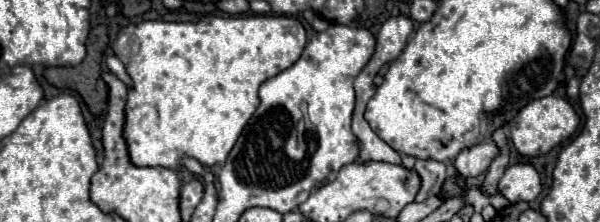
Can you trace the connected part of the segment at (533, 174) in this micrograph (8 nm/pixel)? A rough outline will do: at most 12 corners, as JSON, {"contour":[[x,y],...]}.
{"contour":[[513,164],[499,180],[511,202],[533,202],[541,178],[531,164]]}

